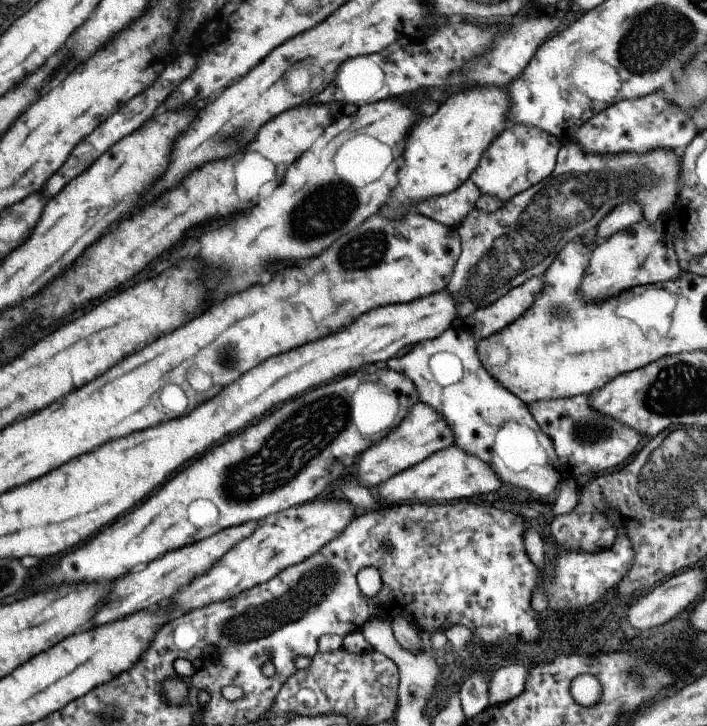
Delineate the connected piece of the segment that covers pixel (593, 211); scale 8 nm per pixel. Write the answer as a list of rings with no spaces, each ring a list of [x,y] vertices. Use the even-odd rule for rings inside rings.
[[[562,141],[556,155],[553,172],[546,179],[503,203],[498,214],[481,212],[474,207],[461,220],[461,224],[457,224],[460,255],[453,267],[451,280],[444,290],[447,290],[457,302],[458,319],[469,316],[479,307],[489,306],[513,287],[523,284],[525,280],[542,276],[564,244],[594,229],[601,218],[619,204],[637,202],[645,222],[654,224],[654,220],[661,213],[672,209],[677,200],[677,190],[679,190],[679,180],[681,180],[679,166],[681,166],[679,156],[674,154],[673,148],[653,148],[645,154],[633,154],[633,152],[585,154],[577,146],[577,142]]]

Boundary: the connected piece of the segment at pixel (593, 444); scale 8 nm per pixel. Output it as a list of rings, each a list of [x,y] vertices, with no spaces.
[[[589,395],[538,400],[527,404],[527,410],[539,426],[539,430],[551,440],[560,472],[571,476],[583,476],[589,472],[596,474],[607,468],[622,466],[646,439],[637,430],[589,408]]]

